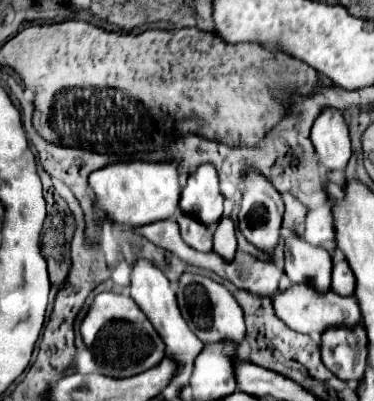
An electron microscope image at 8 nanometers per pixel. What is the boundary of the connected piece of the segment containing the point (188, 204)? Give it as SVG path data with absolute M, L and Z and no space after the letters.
M201 165L189 175L179 199L179 209L195 215L205 225L213 225L223 217L223 195L219 193L217 171L211 165Z

